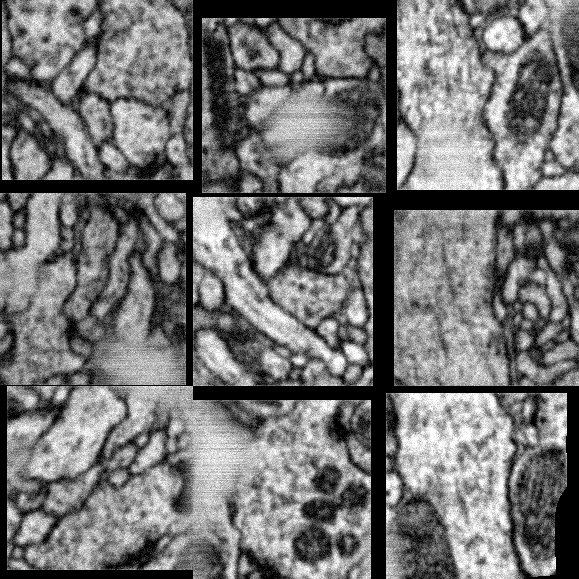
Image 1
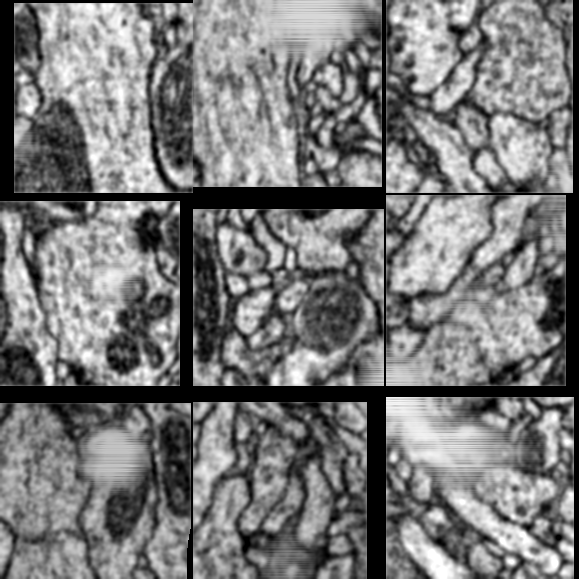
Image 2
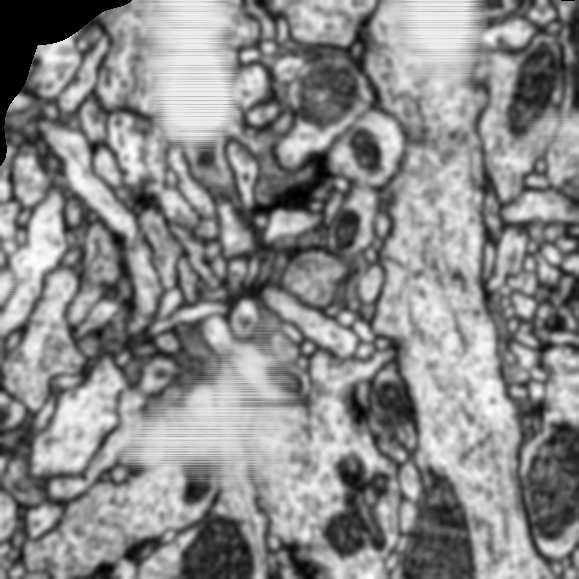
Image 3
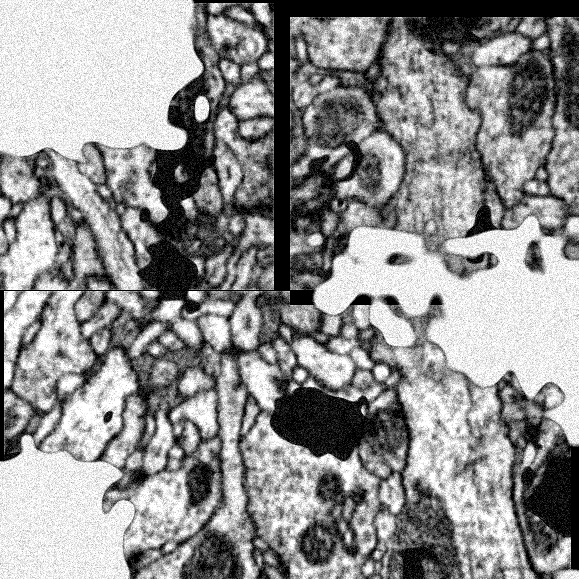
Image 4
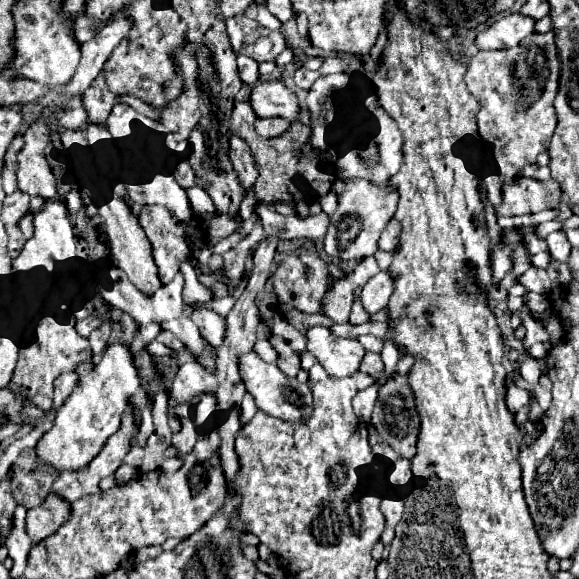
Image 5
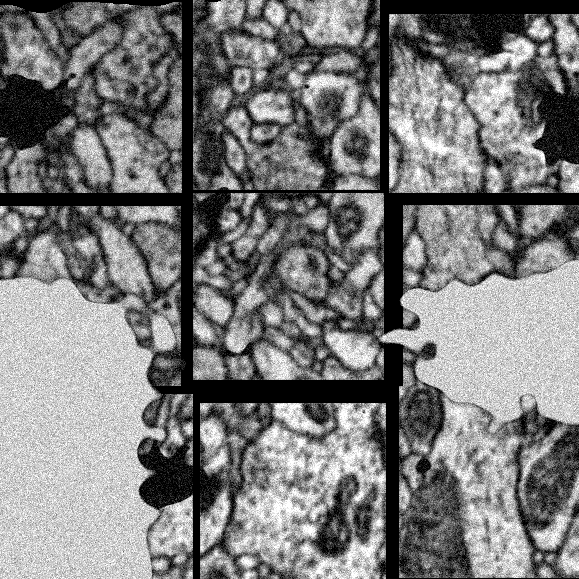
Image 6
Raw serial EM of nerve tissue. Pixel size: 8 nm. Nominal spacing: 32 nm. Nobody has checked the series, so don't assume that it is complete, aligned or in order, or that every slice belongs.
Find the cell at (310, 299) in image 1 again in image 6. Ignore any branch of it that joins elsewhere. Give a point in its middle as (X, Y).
(303, 270)

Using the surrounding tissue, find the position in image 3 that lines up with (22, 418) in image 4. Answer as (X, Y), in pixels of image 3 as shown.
(16, 416)

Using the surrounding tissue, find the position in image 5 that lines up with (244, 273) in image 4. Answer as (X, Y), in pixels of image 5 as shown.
(260, 270)

